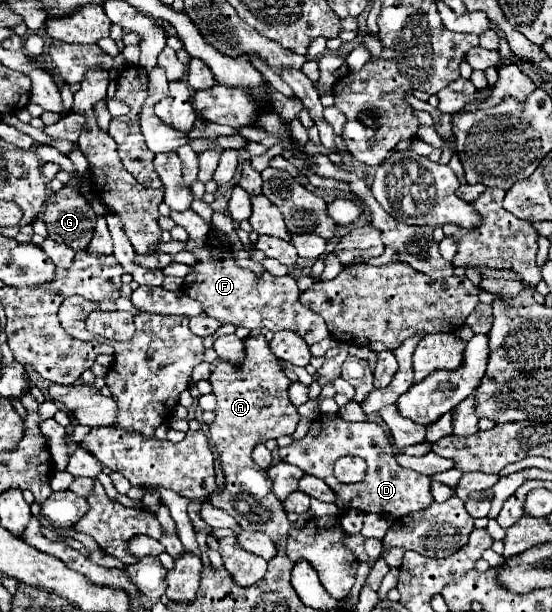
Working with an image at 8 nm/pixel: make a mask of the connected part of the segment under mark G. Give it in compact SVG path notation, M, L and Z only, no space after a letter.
M62 187L52 193L46 201L42 219L48 227L48 237L74 251L88 247L96 227L92 205L74 187Z

